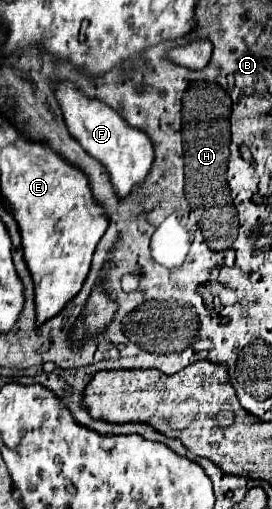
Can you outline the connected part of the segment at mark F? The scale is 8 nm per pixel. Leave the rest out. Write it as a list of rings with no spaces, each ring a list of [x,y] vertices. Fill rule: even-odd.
[[[63,83],[57,87],[57,99],[63,109],[63,117],[65,117],[69,133],[81,143],[81,147],[91,157],[95,157],[107,169],[117,197],[125,199],[135,191],[135,187],[143,185],[143,181],[147,179],[147,175],[151,171],[153,159],[155,159],[153,143],[151,143],[149,135],[127,125],[105,103],[101,103],[97,99],[83,97],[71,83]]]

